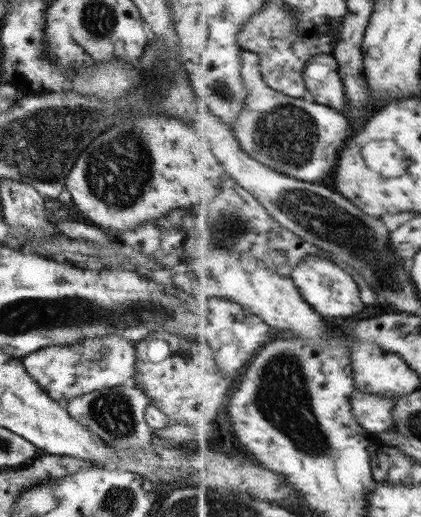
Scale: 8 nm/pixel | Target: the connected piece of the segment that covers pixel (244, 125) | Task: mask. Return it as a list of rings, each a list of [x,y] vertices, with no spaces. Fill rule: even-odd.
[[[244,50],[242,77],[248,90],[246,105],[233,127],[241,148],[272,170],[307,183],[320,182],[334,170],[340,151],[351,136],[348,115],[304,98],[290,97],[270,87],[261,72],[261,56]]]

